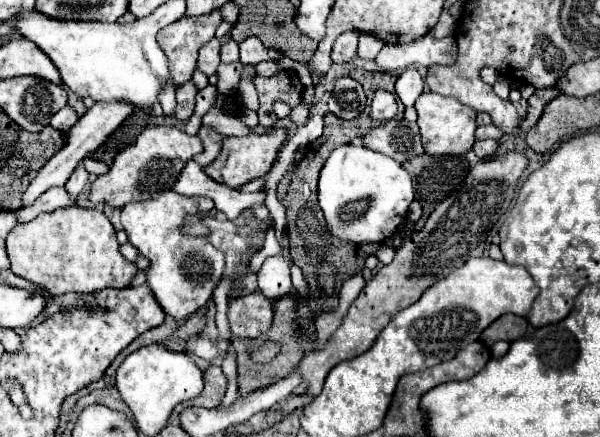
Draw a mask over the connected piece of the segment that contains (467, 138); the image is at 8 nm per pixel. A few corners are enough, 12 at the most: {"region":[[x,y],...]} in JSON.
{"region":[[436,93],[416,101],[428,155],[464,155],[476,111]]}

